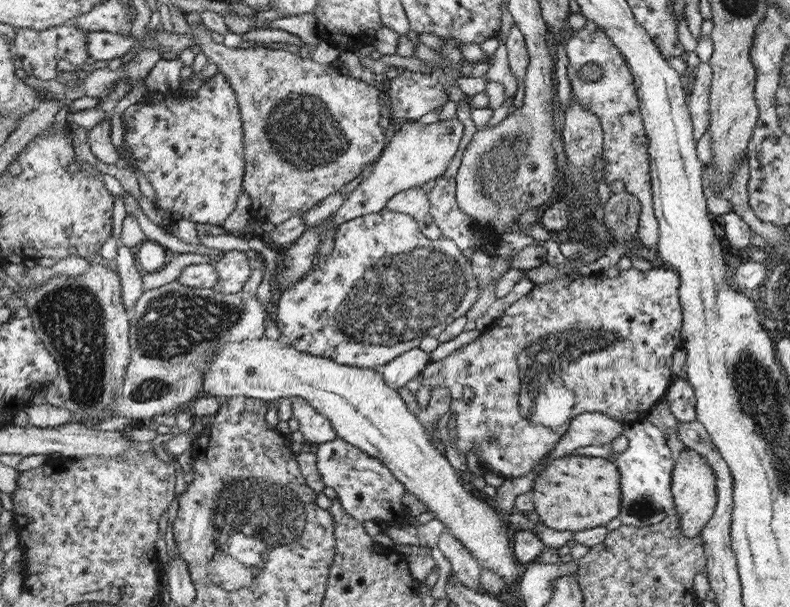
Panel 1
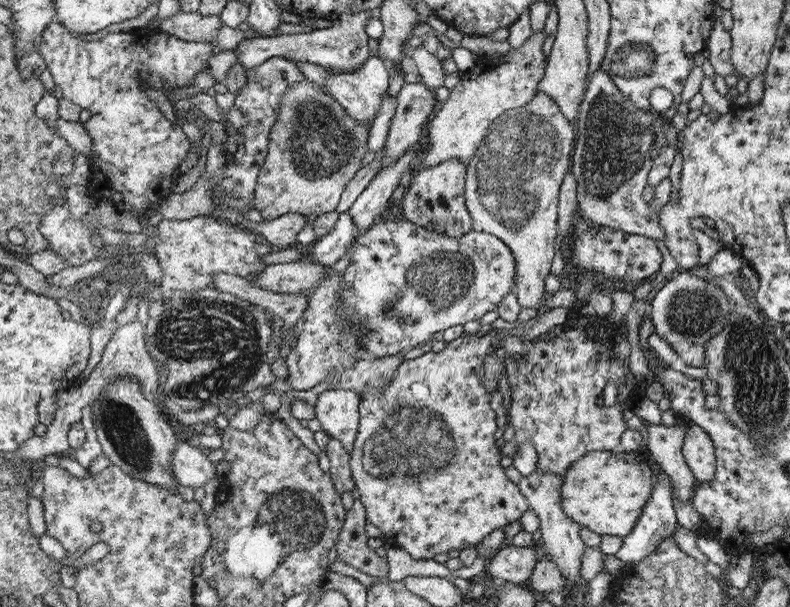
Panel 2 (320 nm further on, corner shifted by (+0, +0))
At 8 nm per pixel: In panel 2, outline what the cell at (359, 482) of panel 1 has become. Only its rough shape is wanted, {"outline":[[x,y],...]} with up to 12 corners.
{"outline":[[464,332],[361,396],[349,464],[414,560],[529,510]]}

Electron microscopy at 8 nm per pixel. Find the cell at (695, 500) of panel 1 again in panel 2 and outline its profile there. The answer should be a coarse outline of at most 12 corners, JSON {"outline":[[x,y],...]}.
{"outline":[[692,425],[682,452],[696,484],[714,478],[717,453],[709,434]]}

